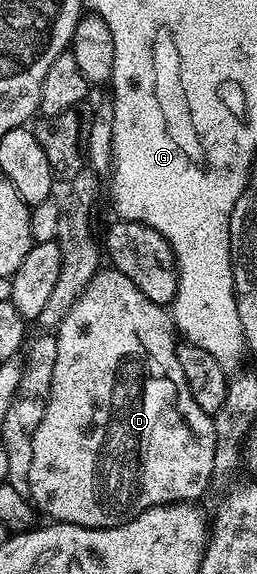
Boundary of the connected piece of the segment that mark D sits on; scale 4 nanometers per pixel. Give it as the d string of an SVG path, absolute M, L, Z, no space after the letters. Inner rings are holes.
M104 267L96 272L95 277L84 286L84 290L72 302L63 320L60 322L57 335L56 361L53 362L51 389L47 398L47 409L33 434L33 463L29 465L29 499L40 513L43 512L52 521L61 524L76 524L82 528L112 528L118 524L132 520L150 508L162 504L178 504L195 502L207 488L211 475L217 472L215 467L215 421L197 402L193 402L193 394L189 394L189 382L185 382L185 374L181 370L179 350L177 347L177 329L162 304L149 302L125 274L115 268Z

